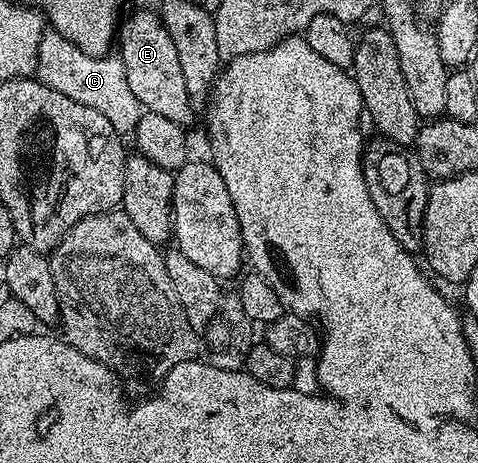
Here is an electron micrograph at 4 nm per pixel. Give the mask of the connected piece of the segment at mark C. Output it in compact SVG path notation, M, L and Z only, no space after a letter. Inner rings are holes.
M46 29L40 37L36 77L44 85L56 89L56 93L64 93L64 97L72 97L72 101L80 101L80 105L88 105L88 109L96 109L96 113L108 117L112 129L116 129L123 137L129 136L138 128L139 123L143 122L144 109L140 101L136 101L132 88L128 86L128 73L124 73L124 65L117 54L89 55L84 53L84 49L68 41L68 37L64 37L59 31Z

